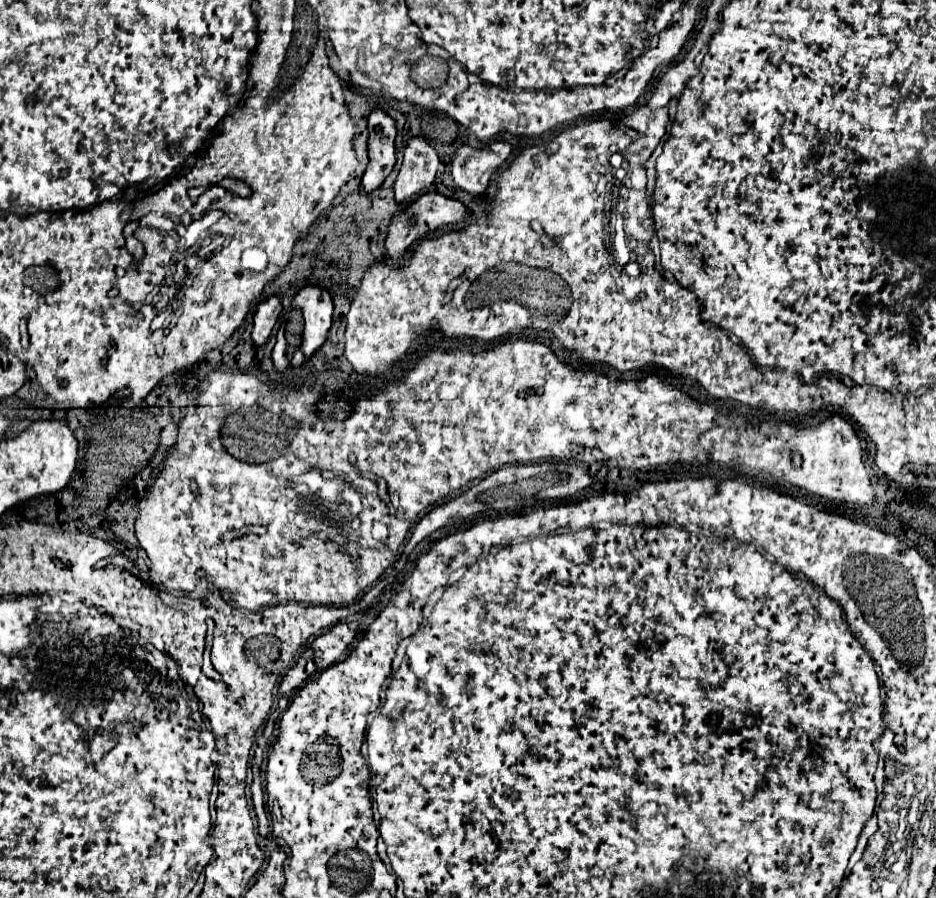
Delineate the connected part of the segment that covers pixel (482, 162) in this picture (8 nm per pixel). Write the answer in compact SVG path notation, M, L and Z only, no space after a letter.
M495 141L483 149L475 149L471 145L461 145L451 163L451 175L457 187L471 195L481 195L495 169L507 161L511 155L511 145L505 141Z

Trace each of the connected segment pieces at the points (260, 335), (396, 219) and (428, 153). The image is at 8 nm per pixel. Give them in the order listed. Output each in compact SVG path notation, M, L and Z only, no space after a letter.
M271 295L269 299L265 299L257 305L257 309L253 313L253 335L251 335L255 345L267 343L271 329L275 327L281 311L283 311L283 305L281 305L279 295Z
M425 193L421 197L417 197L405 211L401 213L395 213L389 221L389 231L387 231L387 241L385 241L385 247L387 247L387 253L389 257L393 259L399 259L419 237L425 237L429 231L435 231L443 225L455 225L459 221L463 221L467 217L467 209L463 207L461 201L457 199L451 199L451 197L445 197L441 193Z
M413 137L407 141L403 151L403 163L395 181L395 197L403 201L407 197L419 195L429 189L435 181L439 157L437 151L421 137Z

